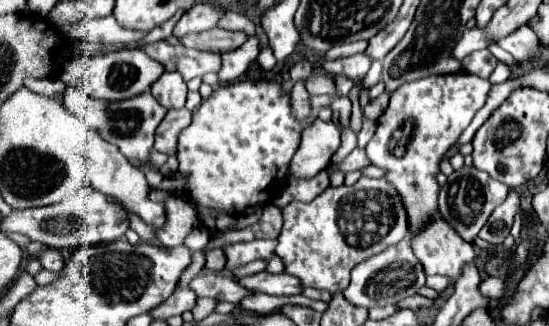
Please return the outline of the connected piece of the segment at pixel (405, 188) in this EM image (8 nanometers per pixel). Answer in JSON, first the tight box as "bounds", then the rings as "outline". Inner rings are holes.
{"bounds":[366,72,490,240],"outline":[[[468,72],[462,74],[432,74],[428,78],[416,80],[416,82],[406,82],[404,86],[400,86],[398,90],[394,90],[390,94],[390,104],[386,108],[386,112],[378,118],[378,128],[376,134],[372,136],[372,140],[366,146],[366,156],[370,160],[370,164],[386,170],[386,182],[392,184],[396,188],[396,192],[400,194],[402,202],[404,202],[404,210],[408,214],[408,240],[412,240],[414,236],[420,234],[420,230],[424,230],[424,226],[430,222],[430,218],[438,212],[438,180],[436,174],[440,172],[440,162],[444,158],[444,154],[458,142],[460,134],[468,128],[468,124],[472,122],[474,114],[484,106],[486,98],[488,98],[488,90],[490,90],[490,82],[478,76],[472,76]]]}

